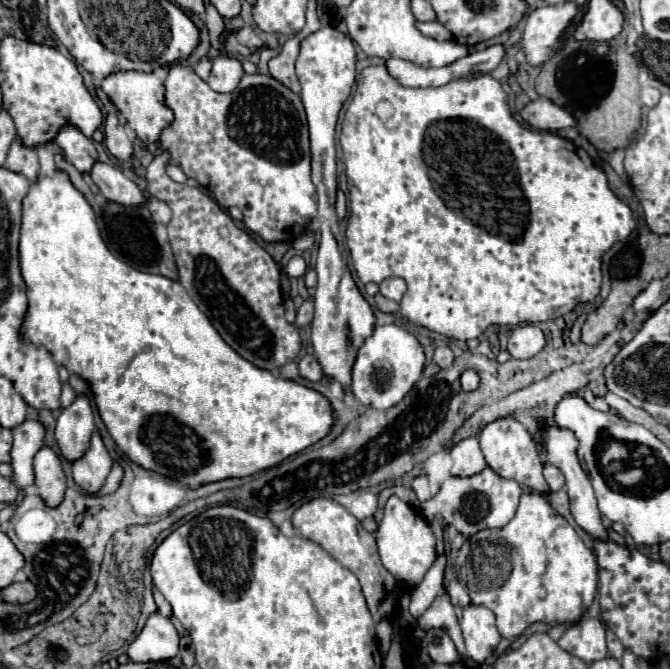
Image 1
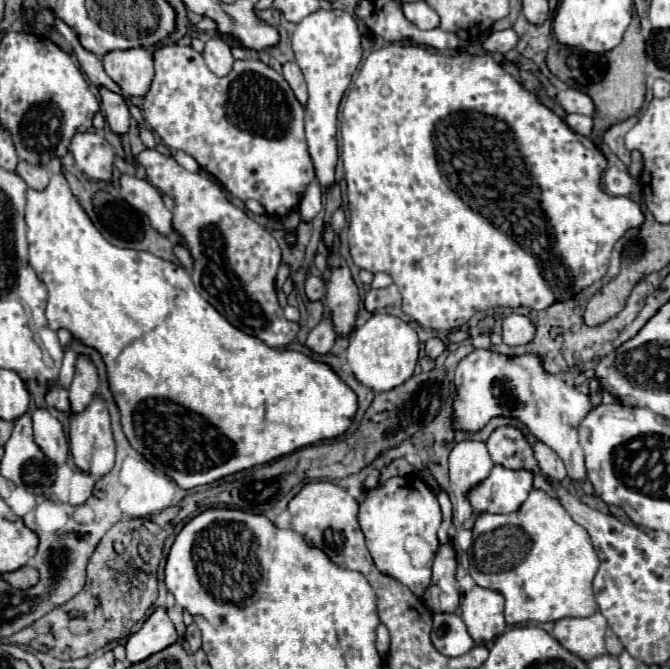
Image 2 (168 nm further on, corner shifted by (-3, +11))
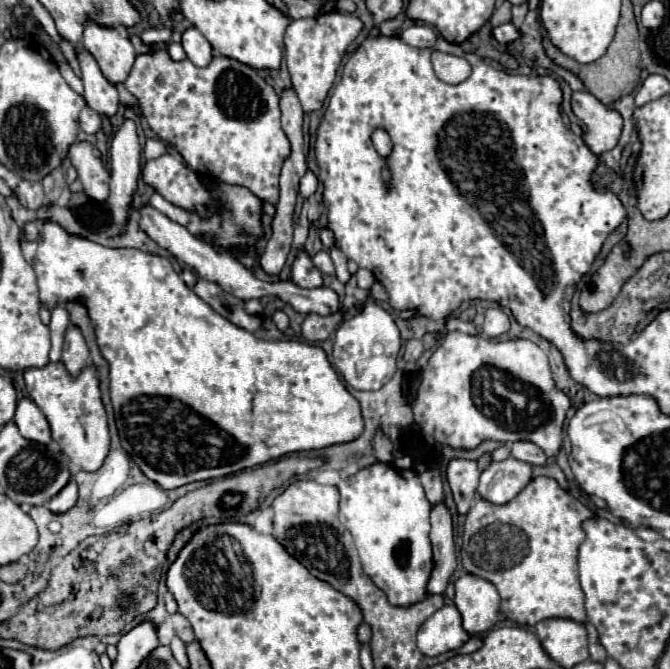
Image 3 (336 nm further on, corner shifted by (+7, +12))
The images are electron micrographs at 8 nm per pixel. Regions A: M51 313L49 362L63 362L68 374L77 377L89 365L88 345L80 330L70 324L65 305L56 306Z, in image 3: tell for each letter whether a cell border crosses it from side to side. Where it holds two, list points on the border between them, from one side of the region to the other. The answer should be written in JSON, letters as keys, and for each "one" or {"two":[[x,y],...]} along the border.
{"A":{"two":[[69,323],[64,333],[61,361]]}}

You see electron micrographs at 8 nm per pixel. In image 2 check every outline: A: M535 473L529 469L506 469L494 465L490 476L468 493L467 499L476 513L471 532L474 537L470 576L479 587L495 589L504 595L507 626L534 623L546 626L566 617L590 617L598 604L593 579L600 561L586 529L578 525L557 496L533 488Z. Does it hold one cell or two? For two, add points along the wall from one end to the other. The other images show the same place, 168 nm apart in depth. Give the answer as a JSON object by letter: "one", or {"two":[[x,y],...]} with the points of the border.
{"A":{"two":[[532,487],[526,498],[512,512],[484,511],[476,513]]}}

